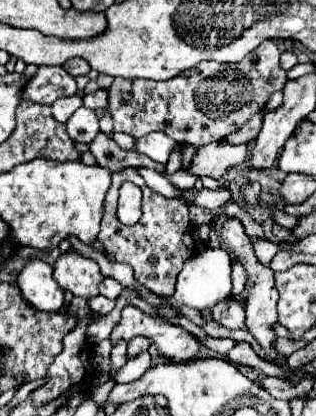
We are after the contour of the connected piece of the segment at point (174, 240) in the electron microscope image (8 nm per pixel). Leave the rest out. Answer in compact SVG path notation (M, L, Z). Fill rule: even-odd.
M124 169L118 173L112 173L112 187L106 193L104 199L104 211L102 211L102 225L98 239L104 243L104 249L114 253L116 261L128 263L134 269L134 277L138 283L148 287L152 293L160 297L172 297L174 287L176 287L176 277L180 273L180 267L184 261L188 261L194 255L194 237L192 237L192 227L188 219L188 205L182 199L166 199L144 183L142 175L136 169ZM124 181L132 181L138 185L144 193L144 215L142 219L126 227L118 221L116 217L116 207L118 207L118 189Z

